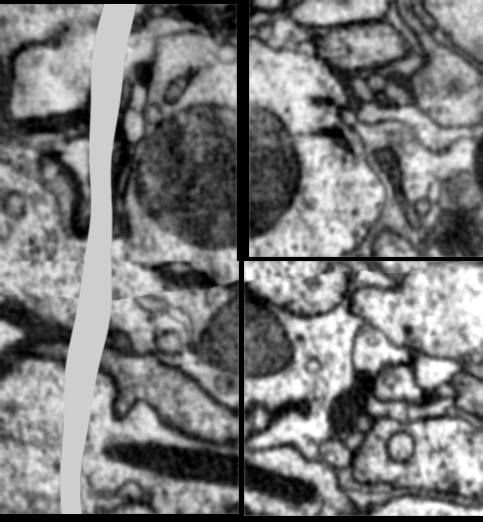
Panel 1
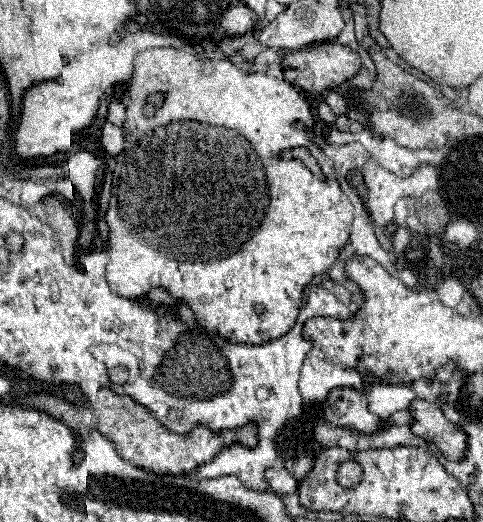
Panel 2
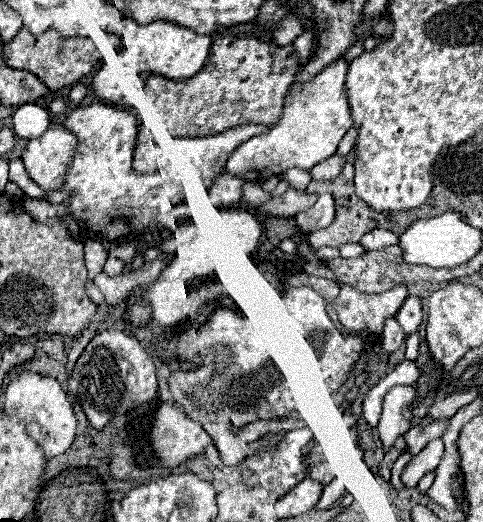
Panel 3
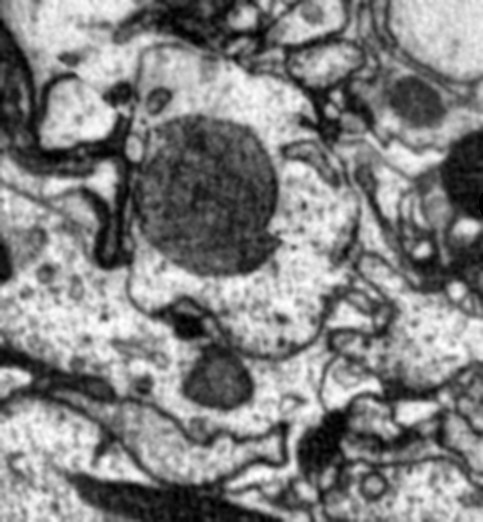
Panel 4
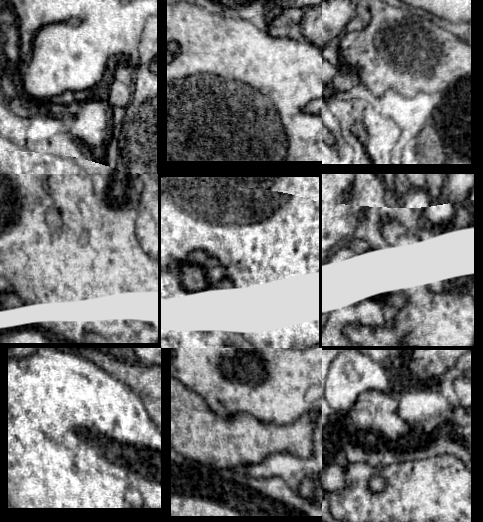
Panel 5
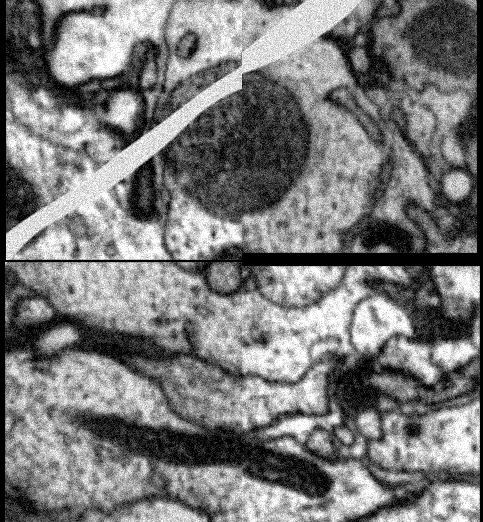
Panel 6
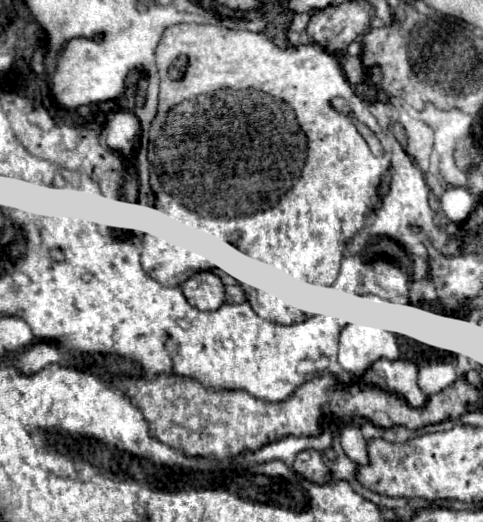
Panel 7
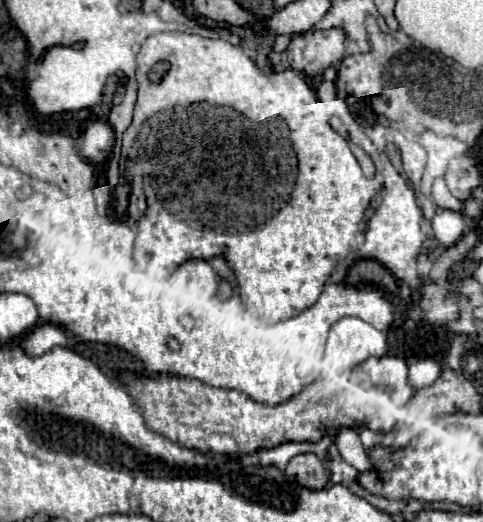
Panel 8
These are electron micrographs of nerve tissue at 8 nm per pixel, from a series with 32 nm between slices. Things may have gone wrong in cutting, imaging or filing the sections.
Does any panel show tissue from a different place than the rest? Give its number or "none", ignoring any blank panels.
3

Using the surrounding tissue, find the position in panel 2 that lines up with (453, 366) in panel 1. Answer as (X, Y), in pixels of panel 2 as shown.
(406, 393)

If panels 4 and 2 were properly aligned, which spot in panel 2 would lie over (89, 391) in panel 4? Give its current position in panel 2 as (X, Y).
(67, 397)

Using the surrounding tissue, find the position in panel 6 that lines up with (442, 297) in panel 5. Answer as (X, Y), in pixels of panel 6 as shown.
(456, 232)

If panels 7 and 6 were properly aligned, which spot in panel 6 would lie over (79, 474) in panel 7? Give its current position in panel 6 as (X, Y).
(98, 452)

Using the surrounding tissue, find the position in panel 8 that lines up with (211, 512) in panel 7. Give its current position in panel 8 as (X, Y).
(203, 506)

